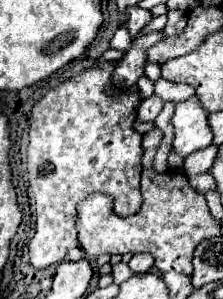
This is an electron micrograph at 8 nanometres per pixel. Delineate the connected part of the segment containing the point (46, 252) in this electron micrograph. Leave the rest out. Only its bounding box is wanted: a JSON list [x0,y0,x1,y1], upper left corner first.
[28,61,142,269]

